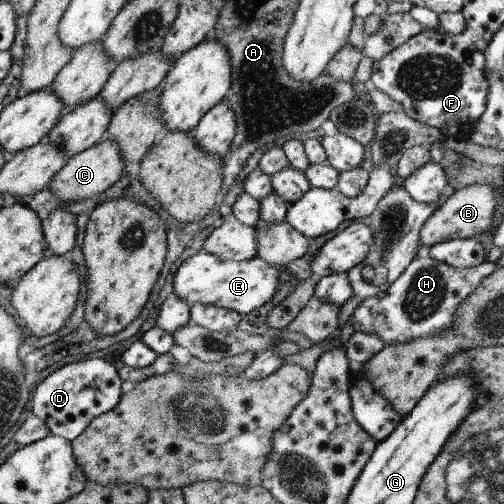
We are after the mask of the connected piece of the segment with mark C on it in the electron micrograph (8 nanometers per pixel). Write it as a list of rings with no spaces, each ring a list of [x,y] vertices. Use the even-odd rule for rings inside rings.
[[[101,139],[94,146],[66,159],[65,165],[53,176],[48,190],[63,203],[89,201],[100,196],[124,174],[125,164],[120,160],[117,146]]]

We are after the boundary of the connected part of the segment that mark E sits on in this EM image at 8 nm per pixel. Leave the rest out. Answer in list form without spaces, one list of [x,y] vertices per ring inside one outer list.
[[[200,250],[181,262],[181,266],[175,270],[171,288],[174,296],[189,305],[214,305],[243,316],[271,300],[279,283],[279,269],[264,262],[260,257],[229,261]]]

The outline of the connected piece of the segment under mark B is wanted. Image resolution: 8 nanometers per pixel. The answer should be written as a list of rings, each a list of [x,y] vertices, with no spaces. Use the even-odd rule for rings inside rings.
[[[475,184],[450,192],[449,196],[435,208],[434,212],[423,222],[418,233],[419,250],[415,257],[426,254],[435,244],[454,239],[467,239],[487,229],[491,224],[495,198],[495,187],[485,184]]]

